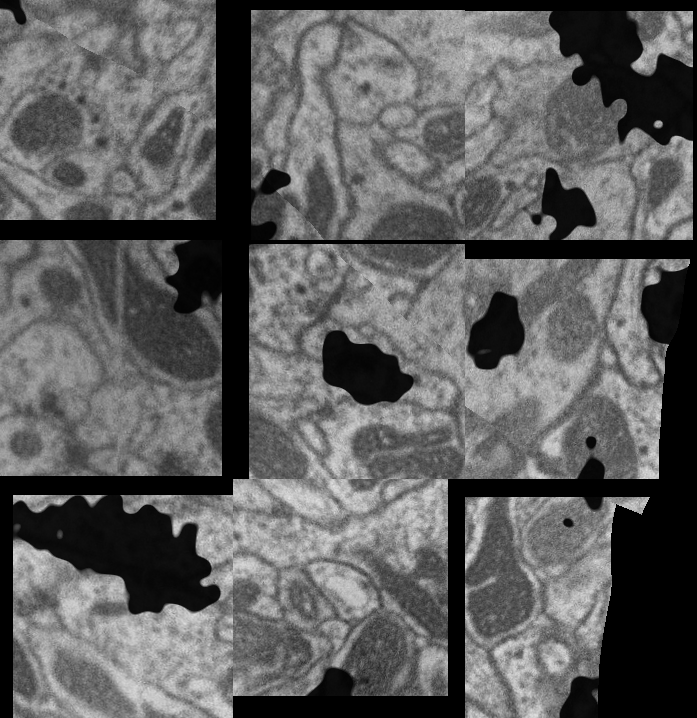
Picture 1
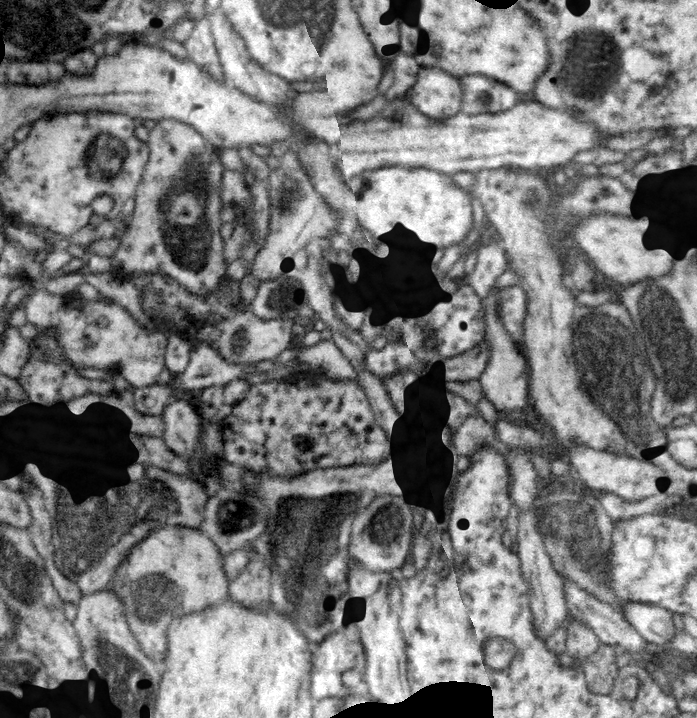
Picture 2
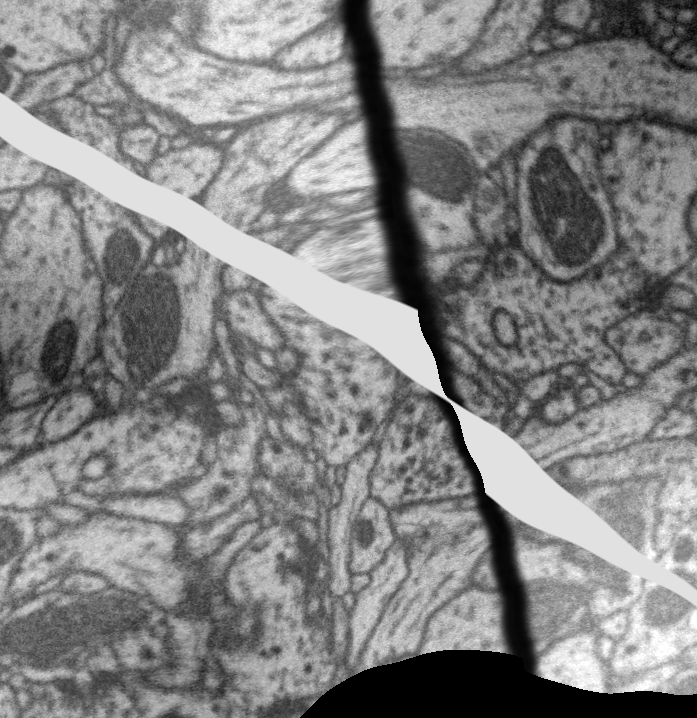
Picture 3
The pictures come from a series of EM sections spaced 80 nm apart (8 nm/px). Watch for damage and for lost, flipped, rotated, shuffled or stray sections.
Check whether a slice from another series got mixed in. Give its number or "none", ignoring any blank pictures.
1

